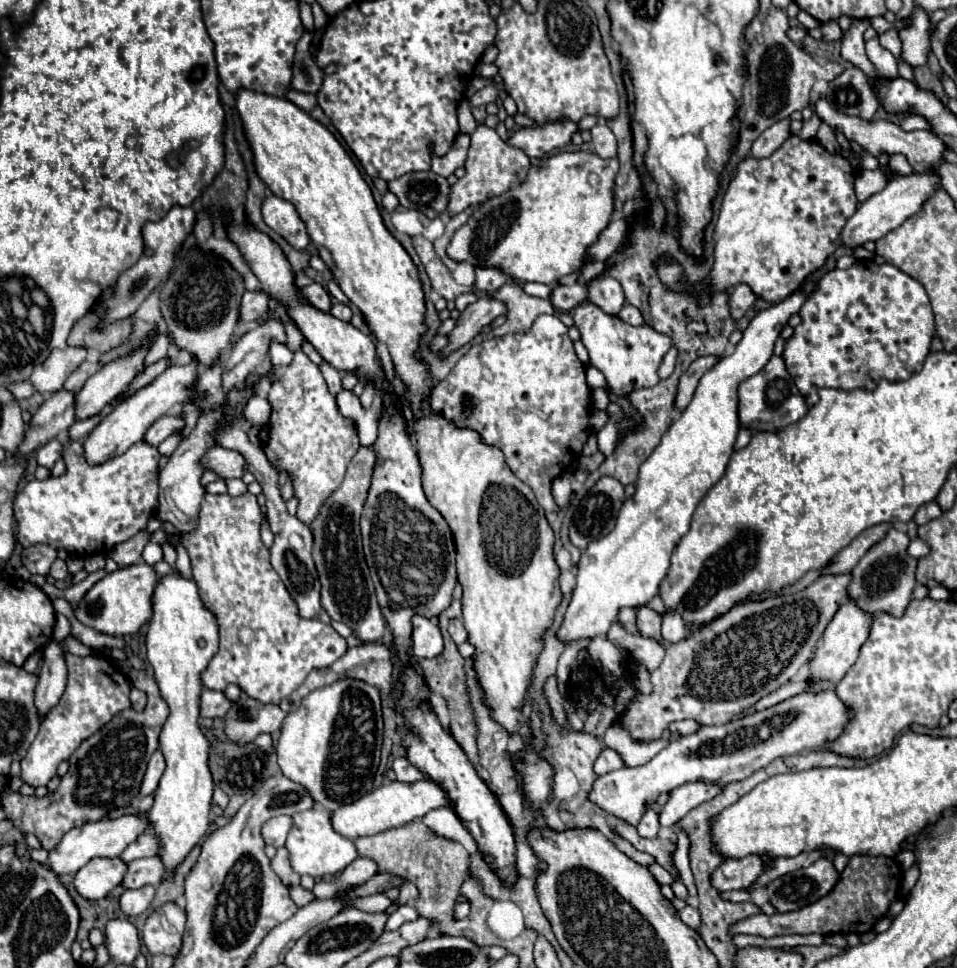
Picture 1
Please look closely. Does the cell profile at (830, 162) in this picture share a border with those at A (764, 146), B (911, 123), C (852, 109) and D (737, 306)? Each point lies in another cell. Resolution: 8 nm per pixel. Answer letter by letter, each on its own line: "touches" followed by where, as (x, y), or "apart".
A: touches (773, 151)
B: apart
C: apart
D: touches (749, 286)

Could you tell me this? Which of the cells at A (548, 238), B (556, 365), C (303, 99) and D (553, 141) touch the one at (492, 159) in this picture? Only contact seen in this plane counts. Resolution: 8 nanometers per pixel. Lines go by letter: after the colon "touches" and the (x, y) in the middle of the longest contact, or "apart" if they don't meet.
A: touches (505, 191)
B: apart
C: apart
D: touches (520, 149)

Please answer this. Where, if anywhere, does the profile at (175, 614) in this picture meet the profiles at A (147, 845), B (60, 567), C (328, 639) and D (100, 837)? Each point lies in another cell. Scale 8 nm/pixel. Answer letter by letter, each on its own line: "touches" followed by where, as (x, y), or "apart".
A: touches (157, 838)
B: apart
C: touches (216, 625)
D: touches (149, 821)

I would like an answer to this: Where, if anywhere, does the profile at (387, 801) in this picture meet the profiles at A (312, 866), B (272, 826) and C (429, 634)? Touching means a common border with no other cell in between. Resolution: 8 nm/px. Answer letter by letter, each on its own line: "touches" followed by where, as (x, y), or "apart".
A: touches (338, 831)
B: apart
C: apart

